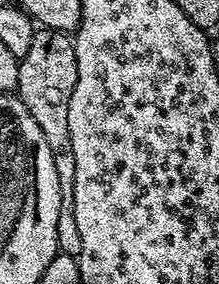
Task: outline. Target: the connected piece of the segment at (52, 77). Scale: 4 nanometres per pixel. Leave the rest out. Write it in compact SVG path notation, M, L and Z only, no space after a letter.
M40 27L33 34L29 54L19 62L19 86L17 95L33 114L49 150L53 154L53 166L57 166L57 178L61 182L61 214L57 214L57 242L62 255L78 258L81 254L81 234L77 231L77 218L73 214L73 186L75 163L73 142L69 142L69 98L73 98L73 86L77 86L77 54L74 39L66 32Z

